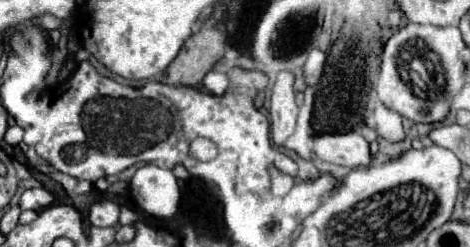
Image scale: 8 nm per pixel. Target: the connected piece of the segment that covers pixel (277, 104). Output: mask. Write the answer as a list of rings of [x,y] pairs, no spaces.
[[[285,70],[277,76],[277,82],[273,86],[269,120],[271,120],[271,138],[277,146],[281,146],[295,130],[299,108],[295,102],[293,84],[295,84],[295,74]]]

